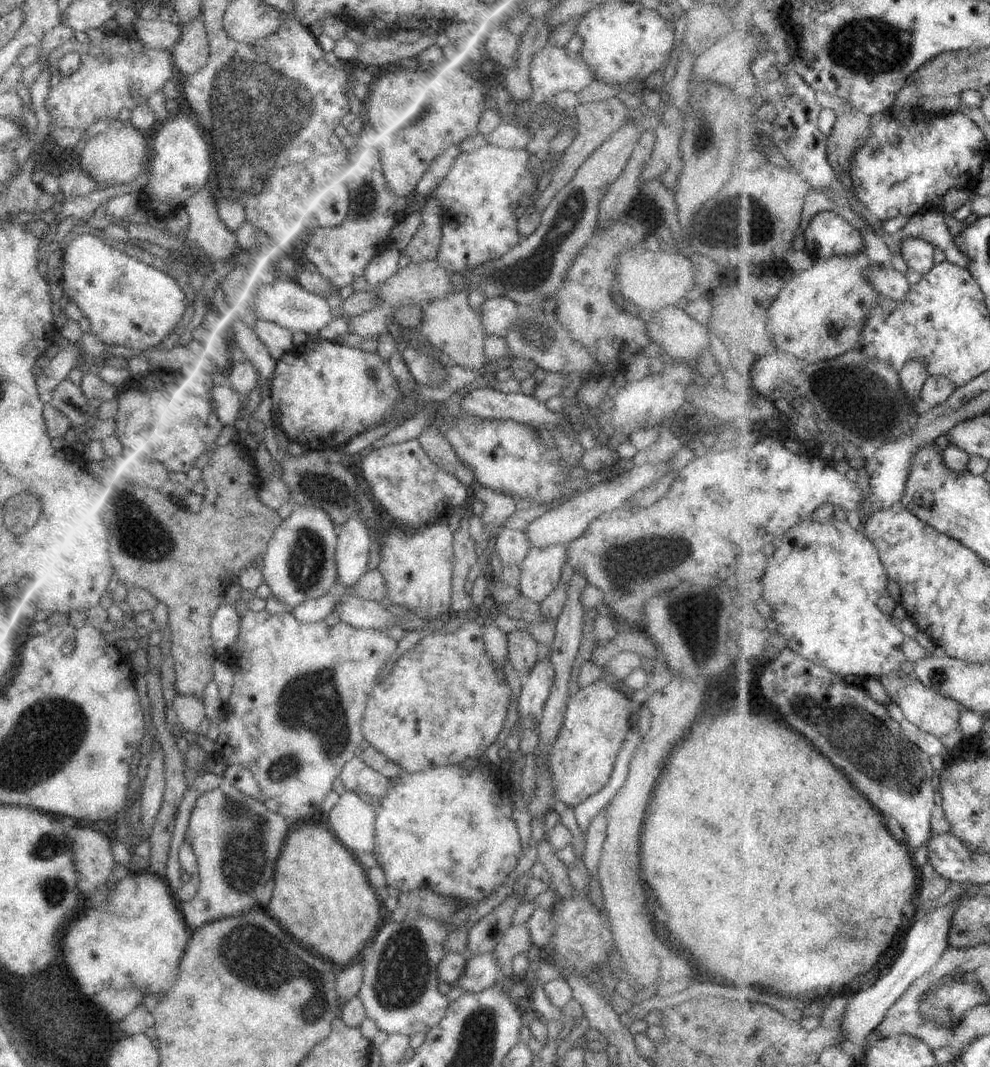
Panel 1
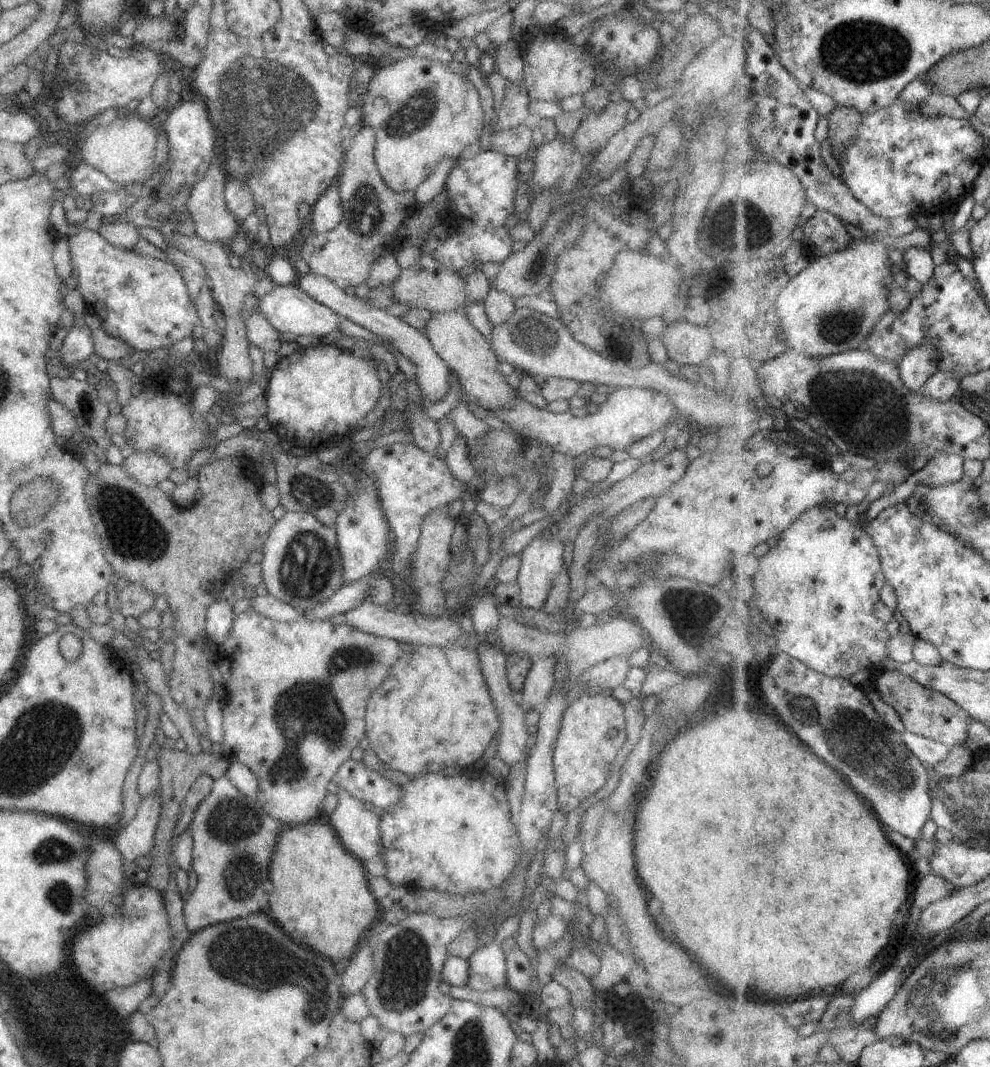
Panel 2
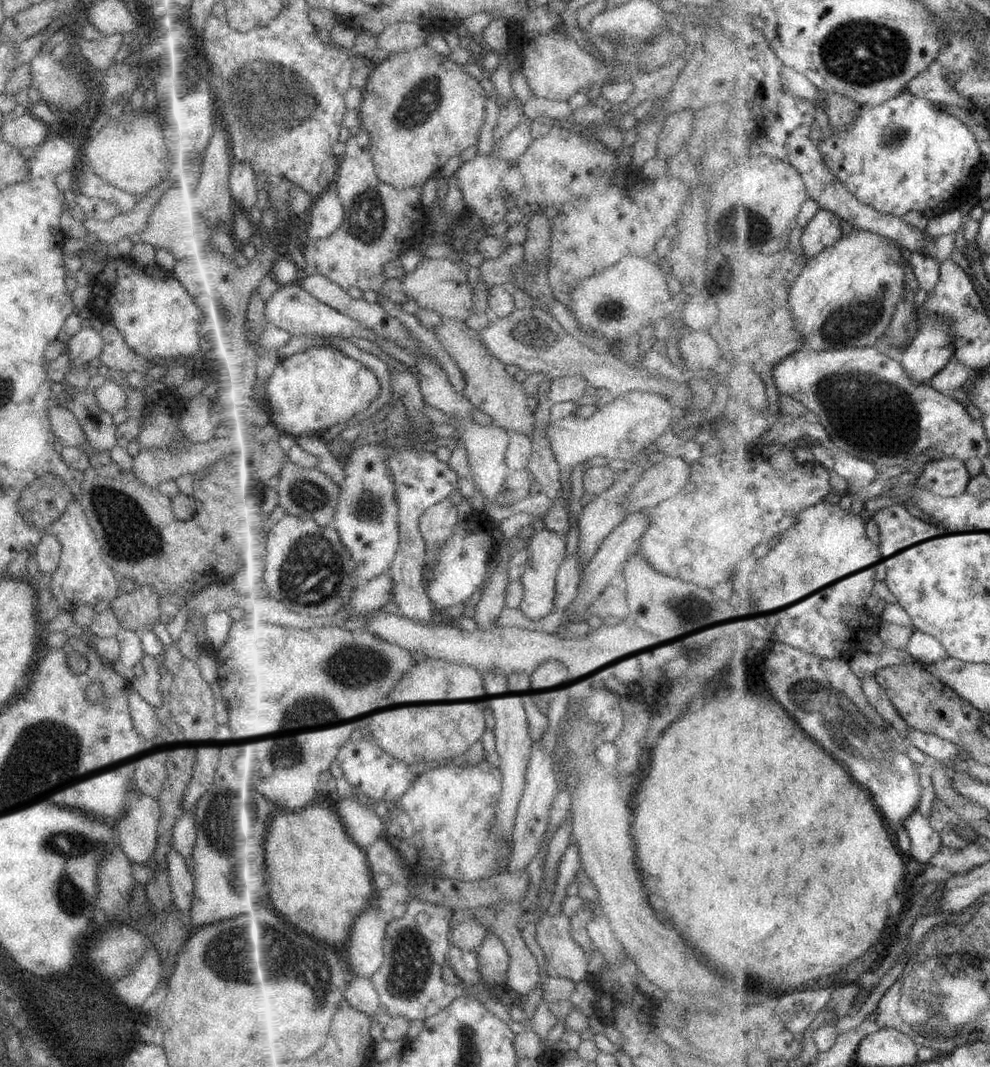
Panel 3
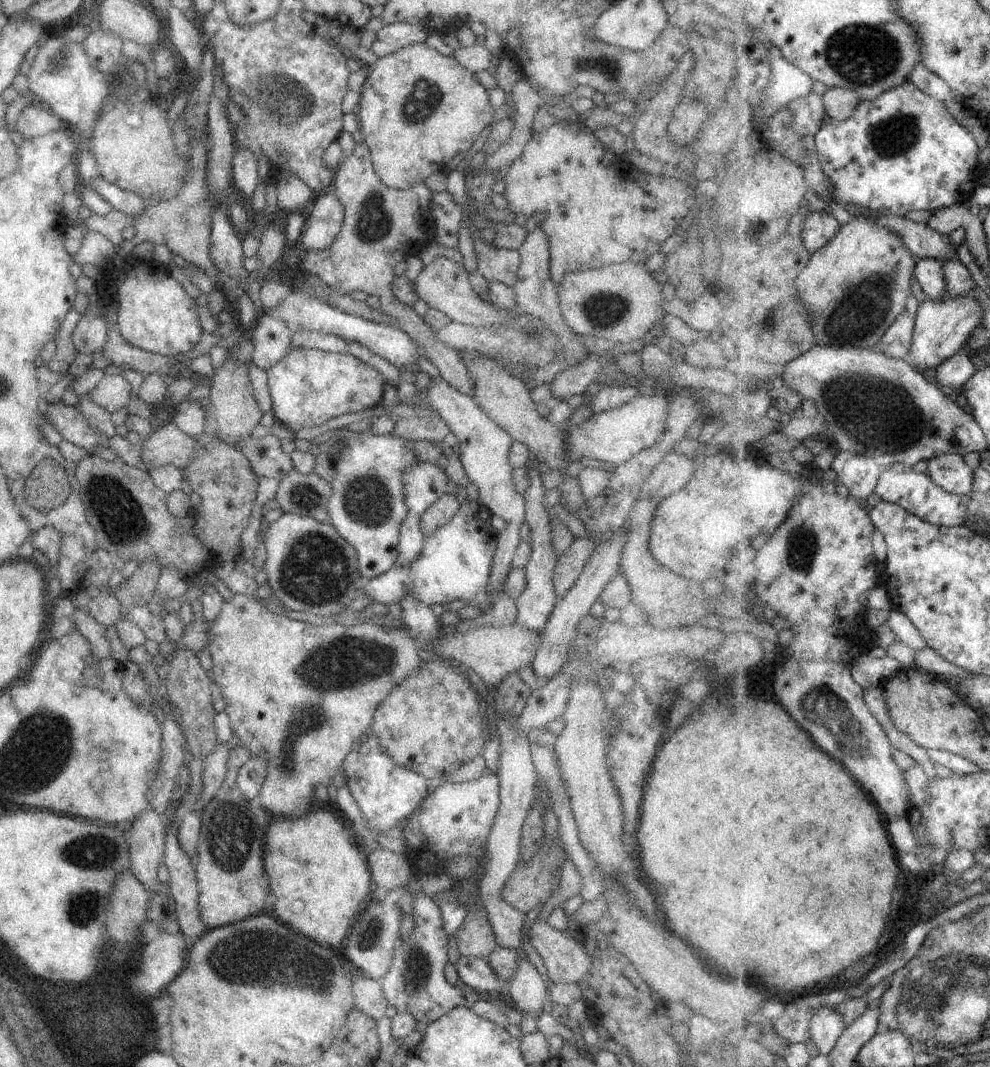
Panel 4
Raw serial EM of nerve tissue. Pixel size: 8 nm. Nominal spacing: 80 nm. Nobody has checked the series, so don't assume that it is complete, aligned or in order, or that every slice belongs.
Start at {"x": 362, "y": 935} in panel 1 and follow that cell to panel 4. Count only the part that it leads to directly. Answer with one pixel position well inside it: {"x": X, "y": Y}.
{"x": 320, "y": 877}

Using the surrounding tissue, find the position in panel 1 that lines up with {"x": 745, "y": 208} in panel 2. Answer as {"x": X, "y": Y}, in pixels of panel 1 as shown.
{"x": 748, "y": 204}

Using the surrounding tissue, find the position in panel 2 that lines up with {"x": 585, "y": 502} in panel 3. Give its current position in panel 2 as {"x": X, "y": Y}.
{"x": 584, "y": 499}

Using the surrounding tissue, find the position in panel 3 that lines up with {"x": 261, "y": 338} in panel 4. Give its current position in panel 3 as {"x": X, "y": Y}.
{"x": 261, "y": 337}

